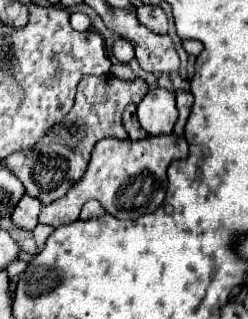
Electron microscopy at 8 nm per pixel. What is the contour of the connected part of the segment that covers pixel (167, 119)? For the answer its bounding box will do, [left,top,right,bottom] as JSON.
[137,87,177,135]

